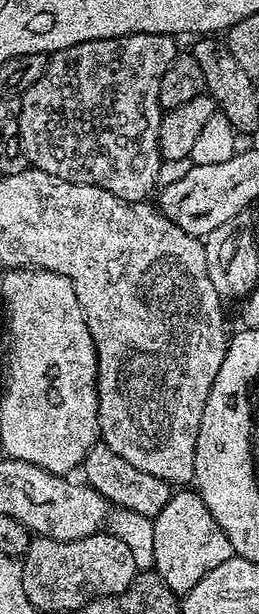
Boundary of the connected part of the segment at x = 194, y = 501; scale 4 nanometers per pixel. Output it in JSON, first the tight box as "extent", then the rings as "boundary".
{"extent":[151,488,234,596],"boundary":[[[180,488],[164,505],[162,512],[151,519],[153,524],[154,573],[160,577],[177,596],[183,596],[206,576],[206,572],[214,572],[218,564],[226,564],[226,560],[234,557],[230,540],[226,540],[226,532],[218,528],[218,520],[210,516],[210,508],[200,495],[192,488]]]}

